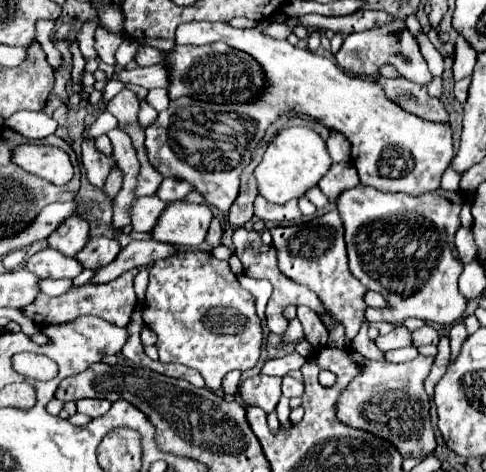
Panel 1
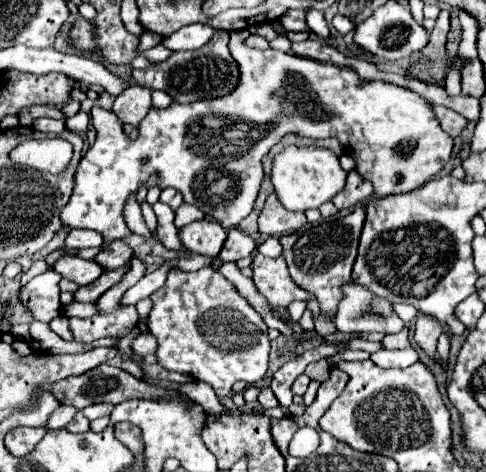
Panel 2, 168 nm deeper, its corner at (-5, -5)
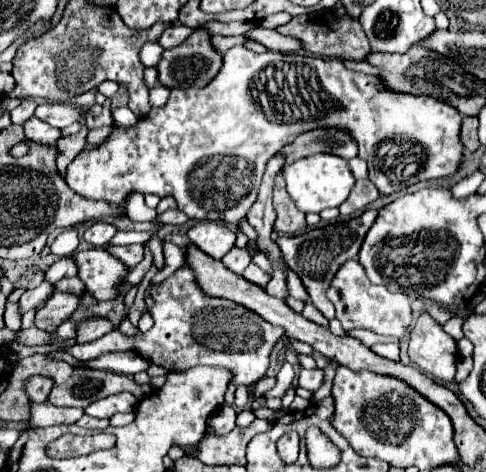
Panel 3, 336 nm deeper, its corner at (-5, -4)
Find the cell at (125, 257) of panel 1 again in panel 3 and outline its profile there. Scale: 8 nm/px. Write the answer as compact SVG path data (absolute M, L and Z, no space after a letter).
M55 291L53 297L45 303L45 307L37 313L35 325L39 329L55 335L57 327L71 317L71 313L77 309L77 305L79 305L77 295L65 295L65 293Z

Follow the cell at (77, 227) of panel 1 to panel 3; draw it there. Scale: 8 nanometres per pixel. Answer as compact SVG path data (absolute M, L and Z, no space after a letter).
M93 223L91 227L87 227L85 231L85 241L87 243L93 243L97 247L103 247L103 245L109 245L109 241L113 239L113 235L117 233L117 227L111 225L111 223Z

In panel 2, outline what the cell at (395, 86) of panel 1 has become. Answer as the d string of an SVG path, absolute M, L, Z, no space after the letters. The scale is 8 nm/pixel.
M431 106L431 108L433 108L433 112L435 112L441 128L443 128L447 134L451 134L453 138L459 136L459 132L465 128L467 120L465 120L461 114L457 114L457 112L453 112L453 110L445 108L445 106Z

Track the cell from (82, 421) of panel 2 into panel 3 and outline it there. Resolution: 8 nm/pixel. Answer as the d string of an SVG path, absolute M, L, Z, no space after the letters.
M83 415L79 421L77 421L79 427L85 427L85 429L93 429L93 431L103 431L109 421L107 419L95 419L95 417L89 417L89 415Z

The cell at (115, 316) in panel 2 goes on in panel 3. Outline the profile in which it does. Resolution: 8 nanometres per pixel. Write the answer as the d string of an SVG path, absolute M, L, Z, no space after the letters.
M91 317L89 321L77 325L77 343L89 343L89 341L95 341L95 339L99 339L101 335L109 333L111 329L113 329L111 321Z

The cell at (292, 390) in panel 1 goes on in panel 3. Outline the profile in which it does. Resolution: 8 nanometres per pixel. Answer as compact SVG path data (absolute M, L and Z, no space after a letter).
M303 369L299 373L299 387L305 387L311 393L315 393L323 385L323 379L325 379L325 373L321 369Z

